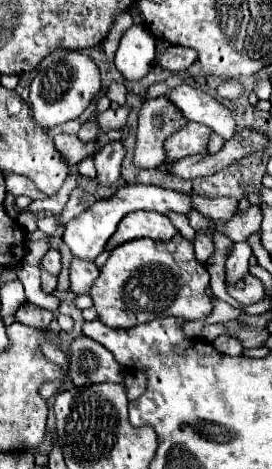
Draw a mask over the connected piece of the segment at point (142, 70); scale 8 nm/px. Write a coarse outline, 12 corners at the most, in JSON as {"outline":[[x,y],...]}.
{"outline":[[144,26],[122,36],[114,64],[138,82],[152,70],[156,46]]}

